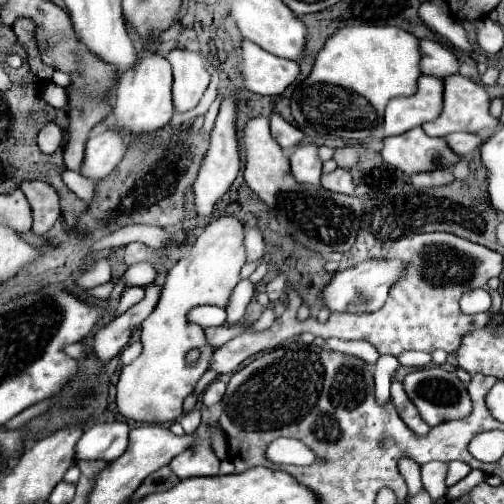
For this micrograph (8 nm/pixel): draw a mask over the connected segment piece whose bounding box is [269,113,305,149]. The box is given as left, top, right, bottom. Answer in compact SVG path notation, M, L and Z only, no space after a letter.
M273 113L269 119L271 119L271 135L273 135L273 139L275 139L283 149L295 147L295 145L301 143L301 139L305 137L305 133L303 133L299 127L287 123L281 115Z

